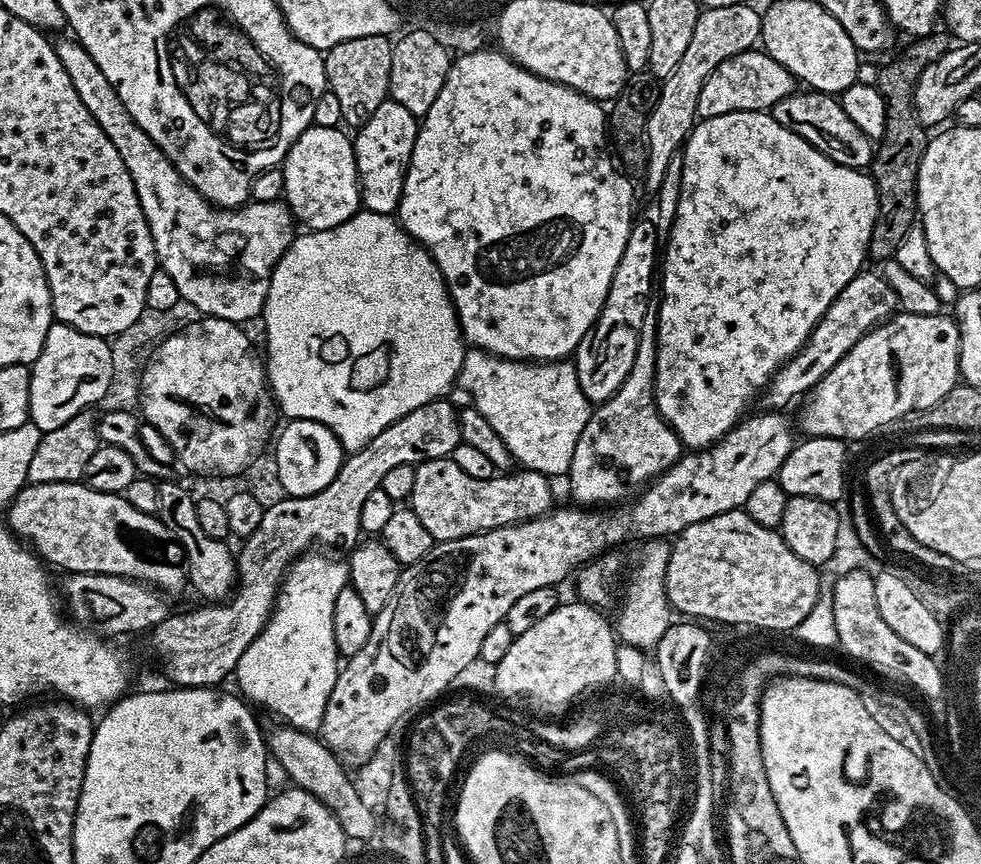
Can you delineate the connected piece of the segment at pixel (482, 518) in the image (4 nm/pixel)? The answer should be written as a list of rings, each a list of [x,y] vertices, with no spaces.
[[[446,456],[415,465],[415,470],[410,507],[414,514],[418,514],[418,522],[430,530],[436,542],[466,538],[502,526],[537,520],[554,508],[553,481],[542,473],[518,470],[520,472],[497,474],[489,480],[479,480],[470,478],[470,474],[466,474]]]

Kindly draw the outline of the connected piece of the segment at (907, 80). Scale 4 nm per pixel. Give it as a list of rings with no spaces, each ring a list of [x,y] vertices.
[[[934,30],[928,36],[917,36],[908,42],[908,45],[888,65],[884,64],[880,69],[876,87],[884,96],[886,130],[884,139],[879,141],[875,149],[870,165],[870,175],[876,184],[878,214],[868,243],[867,259],[869,261],[891,261],[903,239],[906,238],[906,234],[909,234],[912,224],[917,223],[916,183],[922,154],[928,145],[930,132],[916,116],[912,95],[922,70],[926,70],[930,62],[946,54],[949,47],[949,33],[944,30]]]

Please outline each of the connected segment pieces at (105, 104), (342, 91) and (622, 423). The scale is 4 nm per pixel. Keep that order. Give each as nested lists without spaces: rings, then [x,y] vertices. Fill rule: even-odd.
[[[75,38],[67,39],[55,41],[58,58],[66,74],[70,74],[70,82],[74,82],[74,90],[78,90],[82,106],[90,110],[94,122],[98,122],[106,138],[114,142],[114,150],[122,154],[122,162],[126,162],[126,170],[130,170],[130,178],[134,182],[142,214],[150,226],[159,267],[164,268],[170,278],[174,278],[174,286],[178,286],[180,298],[198,306],[201,314],[231,320],[233,324],[243,325],[244,320],[252,320],[255,316],[257,319],[264,310],[272,271],[276,269],[294,239],[294,217],[289,212],[287,203],[277,199],[249,202],[238,208],[217,208],[215,204],[210,203],[205,196],[198,194],[198,190],[194,190],[194,186],[186,182],[186,178],[182,178],[182,174],[178,174],[170,158],[166,158],[164,151],[148,137],[146,130],[136,125],[130,110],[126,110],[122,98],[118,98],[114,86],[110,86],[106,74],[98,70],[98,62],[90,58],[80,41]]]
[[[363,36],[338,42],[338,46],[323,53],[327,91],[337,96],[342,109],[342,121],[349,129],[359,130],[372,117],[374,110],[378,110],[378,106],[389,99],[392,46],[393,41],[389,37]]]
[[[650,306],[646,310],[646,319],[642,321],[630,374],[626,374],[622,386],[618,386],[611,398],[591,409],[589,421],[575,443],[566,480],[577,505],[619,505],[647,488],[657,476],[680,460],[682,445],[678,434],[656,409],[657,358],[658,311]]]

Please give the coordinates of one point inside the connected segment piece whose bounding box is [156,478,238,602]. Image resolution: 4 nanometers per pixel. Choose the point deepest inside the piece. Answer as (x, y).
(211, 566)

